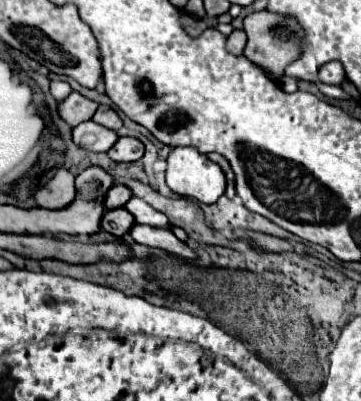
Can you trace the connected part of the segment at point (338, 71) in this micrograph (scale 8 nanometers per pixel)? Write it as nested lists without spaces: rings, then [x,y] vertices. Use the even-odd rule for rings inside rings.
[[[329,62],[329,64],[325,64],[325,66],[319,70],[319,78],[321,78],[321,82],[325,82],[325,84],[335,84],[335,86],[339,86],[339,84],[345,80],[343,66],[341,66],[339,62]]]

